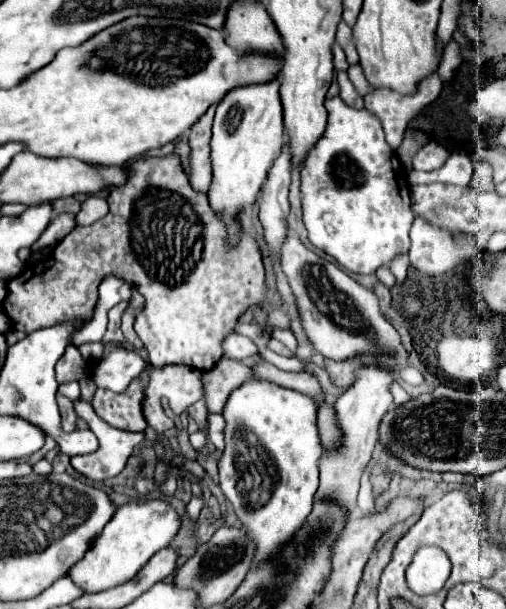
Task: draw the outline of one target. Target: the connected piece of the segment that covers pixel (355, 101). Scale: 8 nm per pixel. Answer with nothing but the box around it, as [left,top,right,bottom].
[337,71,363,109]

